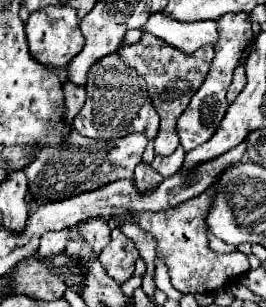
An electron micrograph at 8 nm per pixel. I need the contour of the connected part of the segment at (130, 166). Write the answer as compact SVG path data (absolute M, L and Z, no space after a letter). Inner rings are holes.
M72 131L70 135L72 137L68 137L68 141L62 141L58 147L42 149L36 161L32 161L28 169L24 169L30 181L30 193L38 205L92 191L118 179L132 179L134 167L140 163L144 147L148 143L148 137L144 137L144 133L128 133L128 137L110 141L90 139L76 131Z

